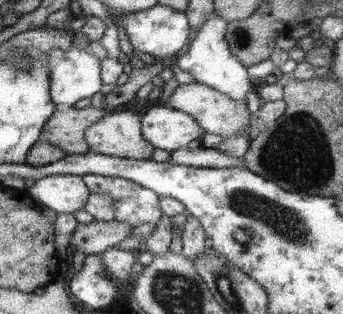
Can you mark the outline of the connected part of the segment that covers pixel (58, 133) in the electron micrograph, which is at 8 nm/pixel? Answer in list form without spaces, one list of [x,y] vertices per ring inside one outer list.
[[[88,106],[83,109],[60,107],[49,117],[40,134],[47,141],[64,150],[67,155],[85,154],[90,146],[85,140],[85,129],[106,115],[104,109]]]

